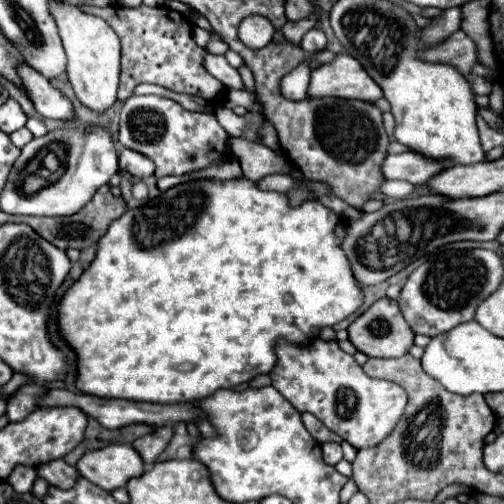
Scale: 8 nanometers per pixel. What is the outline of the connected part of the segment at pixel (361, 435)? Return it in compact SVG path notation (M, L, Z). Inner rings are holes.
M314 338L306 346L298 346L286 340L276 340L276 366L270 372L272 386L298 410L298 412L310 412L314 414L326 428L342 436L346 442L350 442L354 448L372 448L380 444L392 432L392 426L396 426L396 420L400 420L404 404L408 400L406 392L388 380L378 380L370 378L362 366L356 364L354 356L346 354L336 340L322 340Z

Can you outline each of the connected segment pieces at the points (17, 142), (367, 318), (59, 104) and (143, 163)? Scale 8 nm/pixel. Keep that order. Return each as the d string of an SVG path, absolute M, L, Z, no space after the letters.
M20 128L20 132L12 132L10 140L12 140L12 144L14 144L16 148L22 148L24 144L28 144L28 142L32 140L32 134L30 134L28 128Z
M390 298L376 300L362 316L358 316L348 326L348 334L350 334L350 342L370 358L400 358L414 344L414 332L406 324L406 320L398 308L398 302L390 300Z
M22 64L20 78L24 80L28 96L34 102L34 106L42 118L54 118L54 120L62 120L62 122L76 118L70 98L64 96L60 90L56 90L44 76L40 76L40 72Z
M122 150L120 152L120 168L136 178L148 178L154 174L154 162L150 158L146 158L144 154L140 152L132 152L132 150Z

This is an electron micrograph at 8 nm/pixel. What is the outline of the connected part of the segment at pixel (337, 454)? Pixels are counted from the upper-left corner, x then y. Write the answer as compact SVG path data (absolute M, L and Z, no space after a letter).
M334 442L322 444L322 454L324 454L324 460L332 466L342 460L342 448L340 448L340 444L334 444Z

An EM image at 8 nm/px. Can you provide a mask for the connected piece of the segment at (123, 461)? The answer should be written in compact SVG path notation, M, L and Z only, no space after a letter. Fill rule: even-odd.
M112 444L100 452L88 452L76 464L80 476L106 492L124 488L128 480L144 474L144 462L130 444Z

